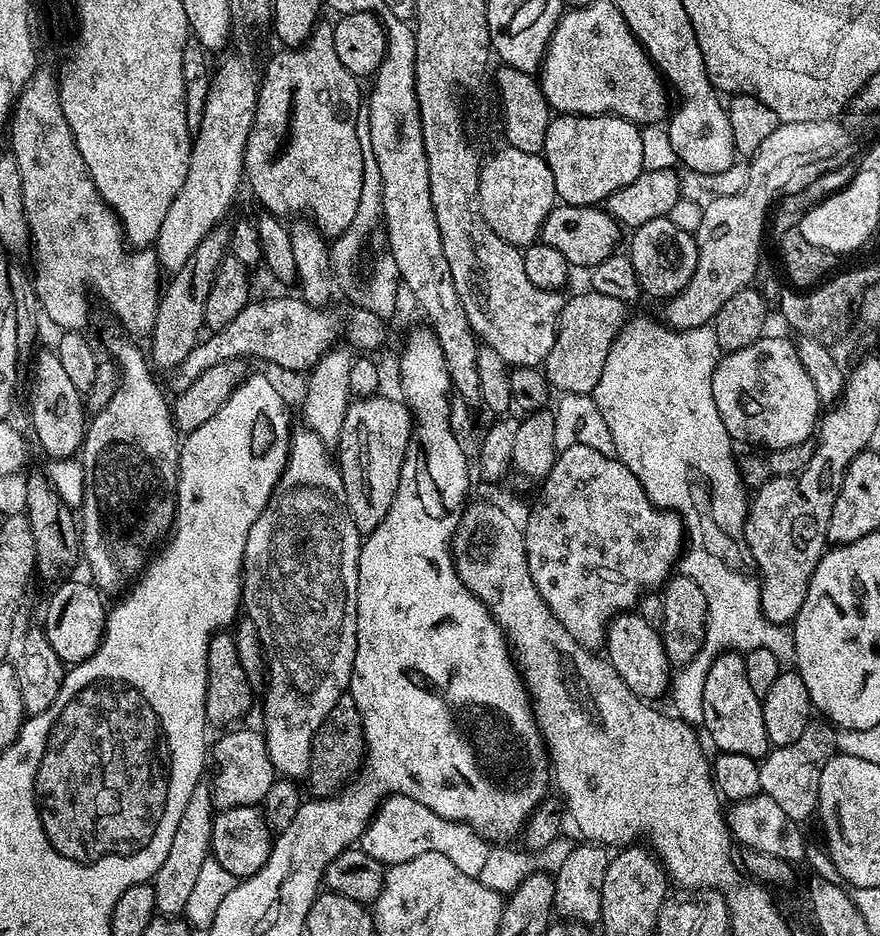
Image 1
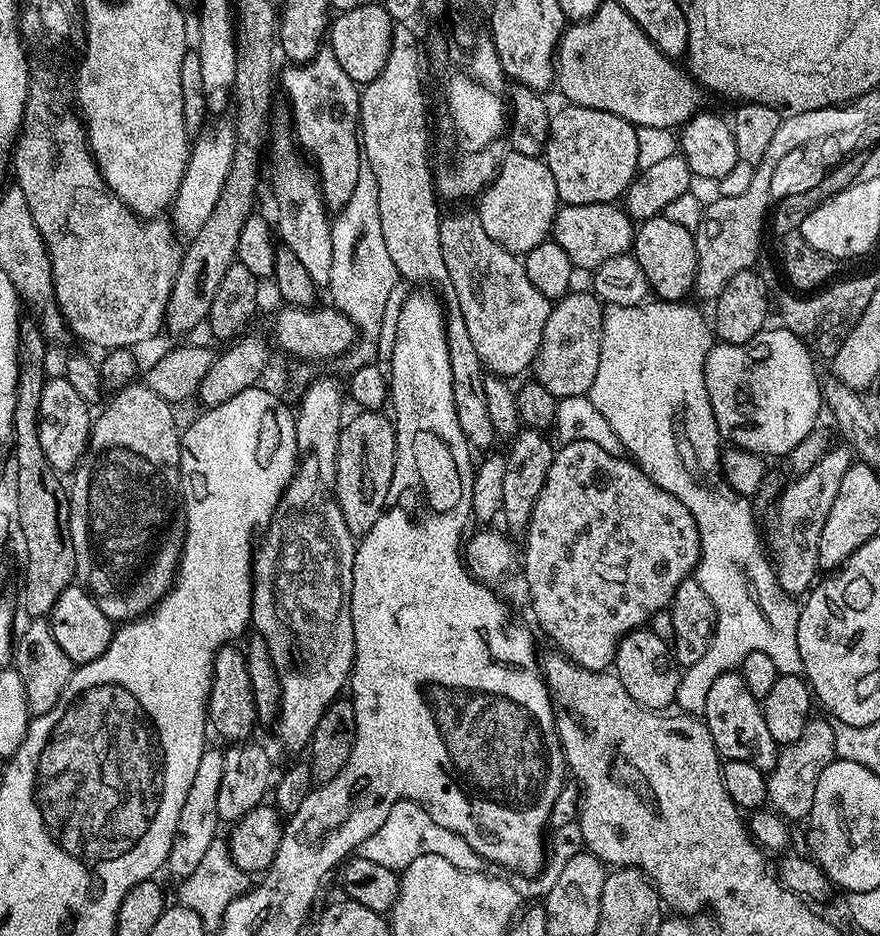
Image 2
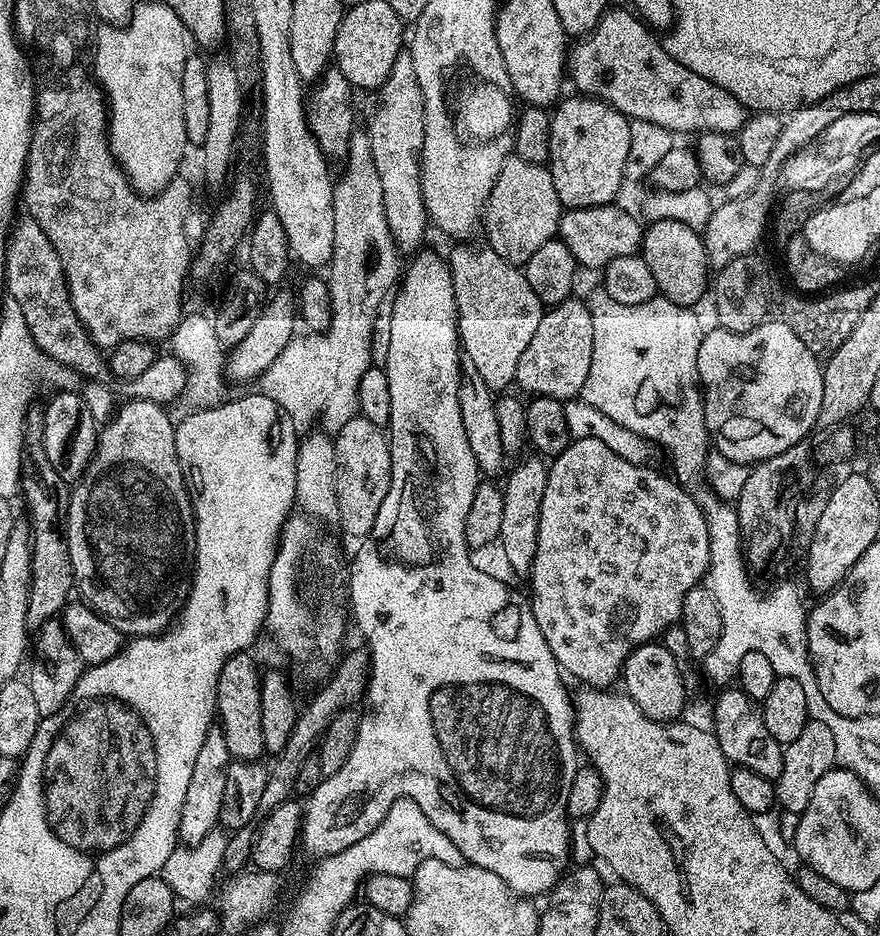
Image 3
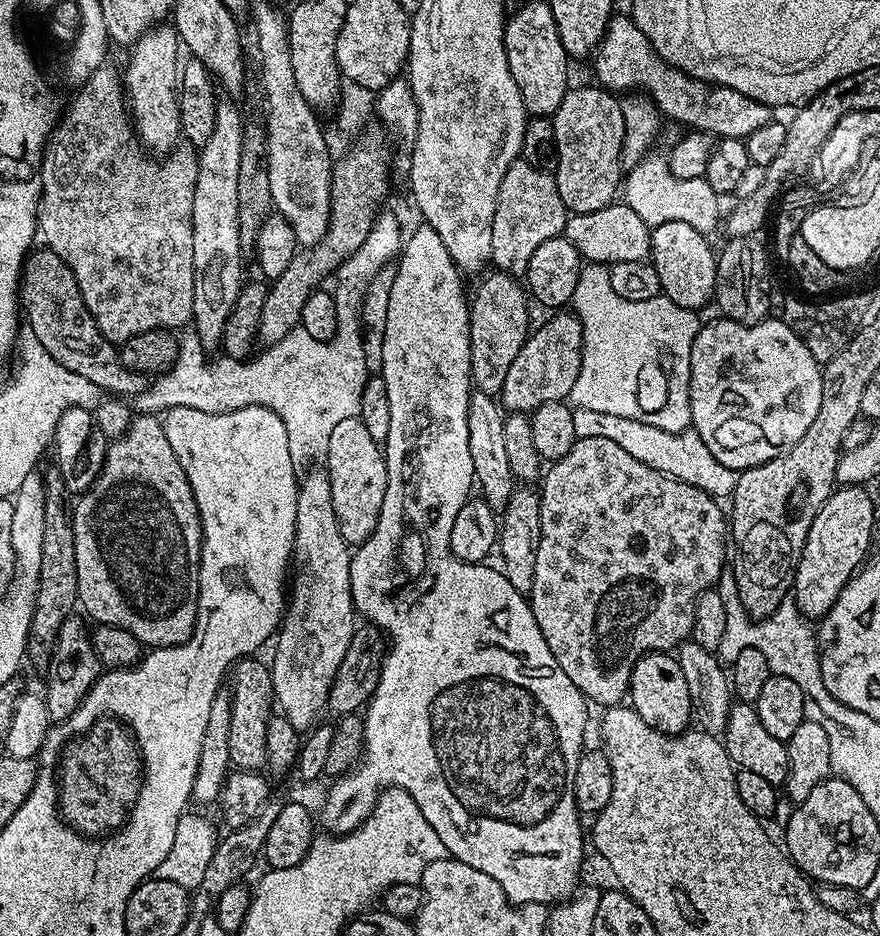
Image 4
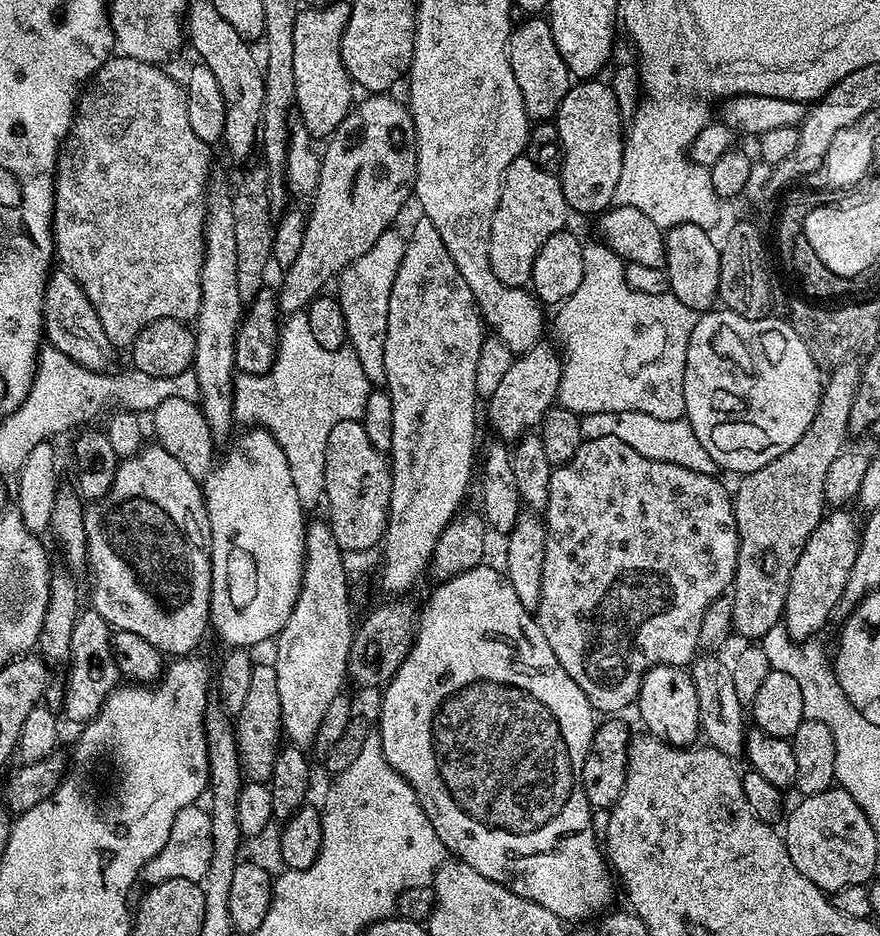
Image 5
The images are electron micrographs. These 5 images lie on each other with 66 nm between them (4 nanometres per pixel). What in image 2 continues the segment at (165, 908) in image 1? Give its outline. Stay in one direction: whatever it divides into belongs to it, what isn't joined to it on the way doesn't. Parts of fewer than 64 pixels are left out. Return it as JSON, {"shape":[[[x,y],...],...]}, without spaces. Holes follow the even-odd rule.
{"shape":[[[205,747],[202,762],[198,762],[198,770],[190,782],[190,790],[186,794],[186,802],[182,802],[182,810],[178,814],[178,826],[174,830],[174,842],[170,842],[170,854],[166,872],[177,876],[177,881],[183,881],[193,874],[198,864],[206,855],[206,850],[214,842],[222,828],[218,818],[218,786],[222,786],[223,751],[218,747]]]}

